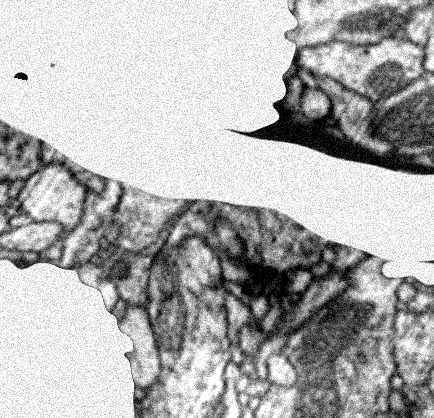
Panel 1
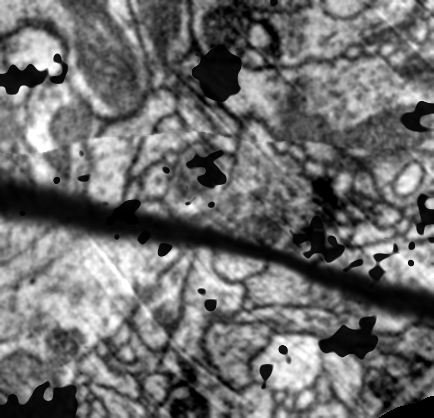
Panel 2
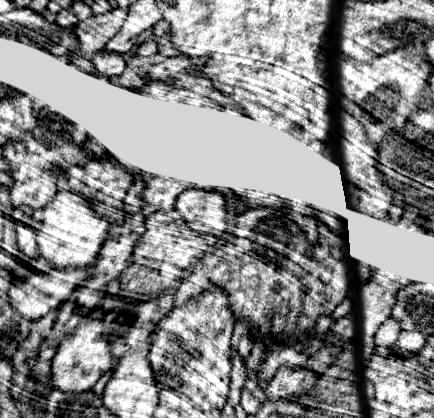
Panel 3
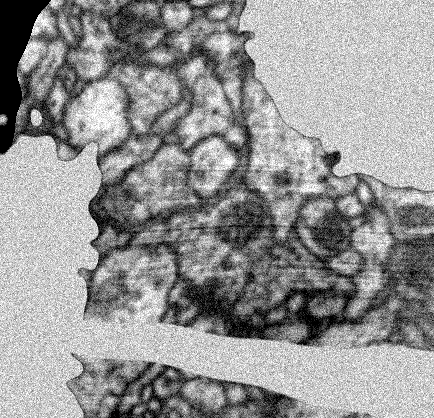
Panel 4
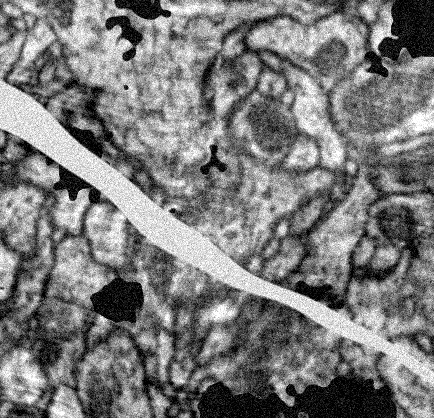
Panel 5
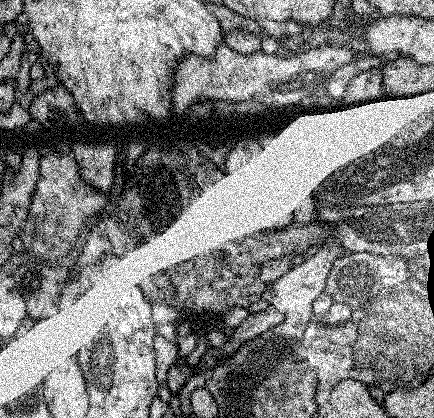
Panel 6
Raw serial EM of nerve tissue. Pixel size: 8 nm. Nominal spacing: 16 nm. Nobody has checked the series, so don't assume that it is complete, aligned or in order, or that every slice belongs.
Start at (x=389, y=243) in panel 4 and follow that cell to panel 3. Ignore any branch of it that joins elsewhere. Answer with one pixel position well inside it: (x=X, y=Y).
(x=357, y=160)

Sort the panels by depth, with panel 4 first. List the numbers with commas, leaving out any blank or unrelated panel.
4, 3, 5, 2, 6, 1

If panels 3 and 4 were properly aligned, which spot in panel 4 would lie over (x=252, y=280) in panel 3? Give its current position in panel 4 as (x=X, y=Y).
(x=205, y=249)

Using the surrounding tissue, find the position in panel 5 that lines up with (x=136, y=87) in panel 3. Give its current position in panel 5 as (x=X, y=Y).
(x=20, y=160)

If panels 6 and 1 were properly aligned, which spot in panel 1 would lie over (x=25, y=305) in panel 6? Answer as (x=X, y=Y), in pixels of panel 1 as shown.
(x=115, y=289)

